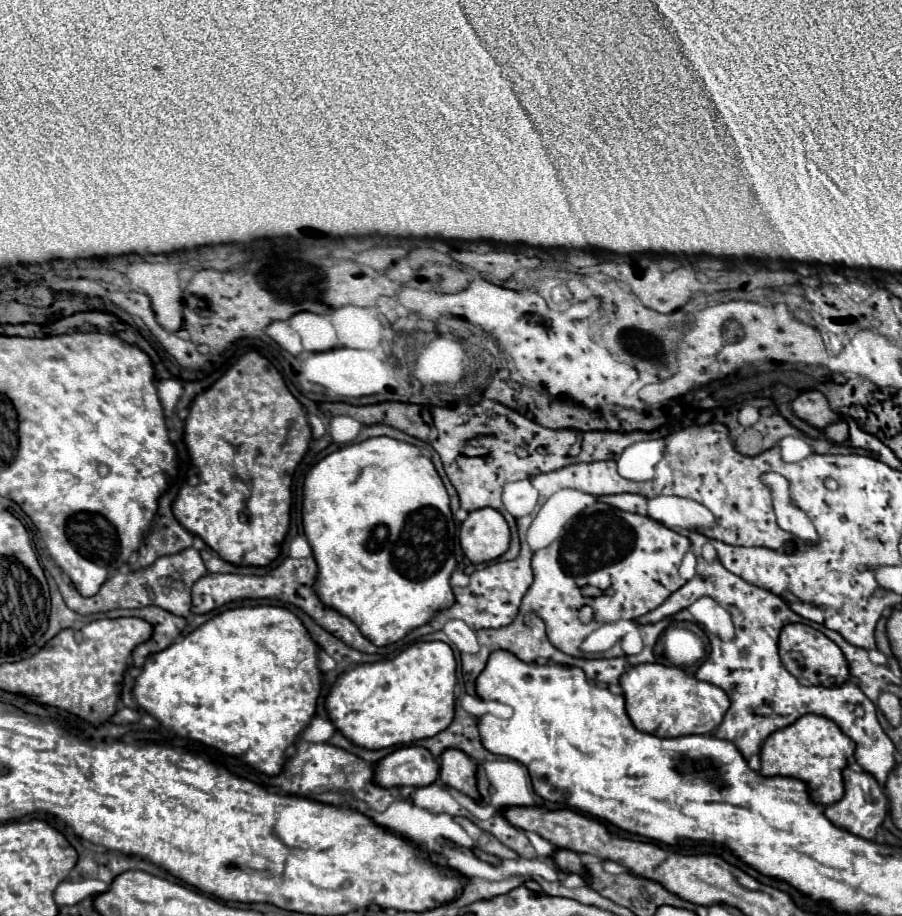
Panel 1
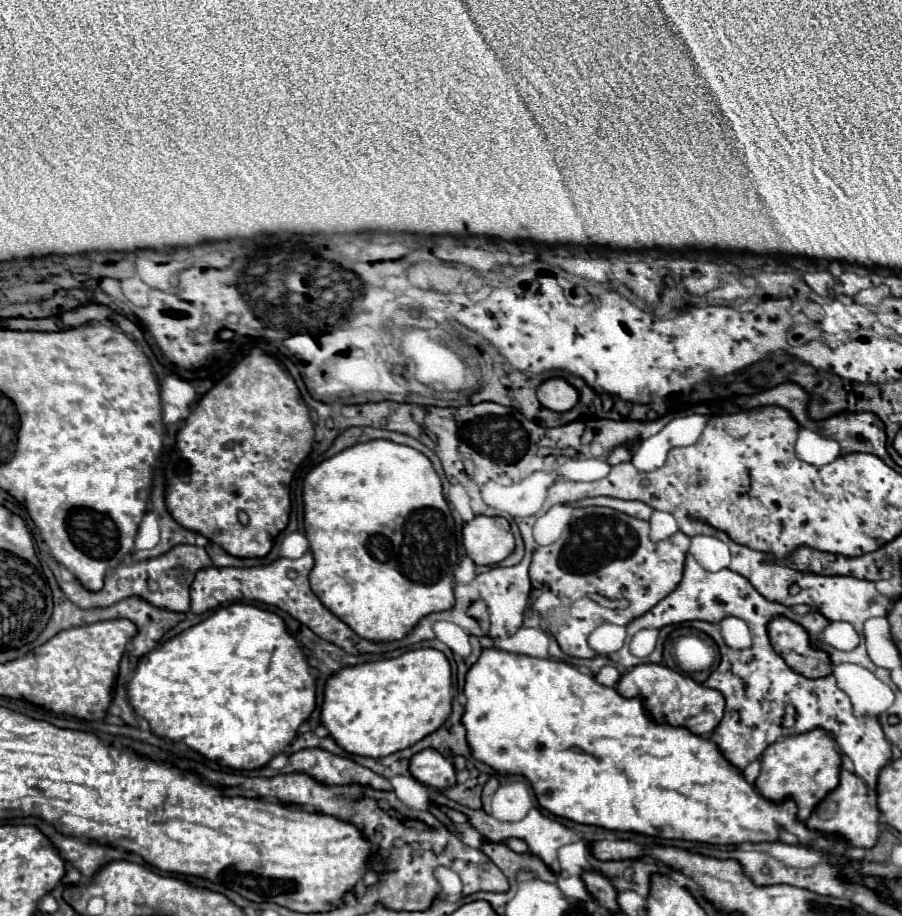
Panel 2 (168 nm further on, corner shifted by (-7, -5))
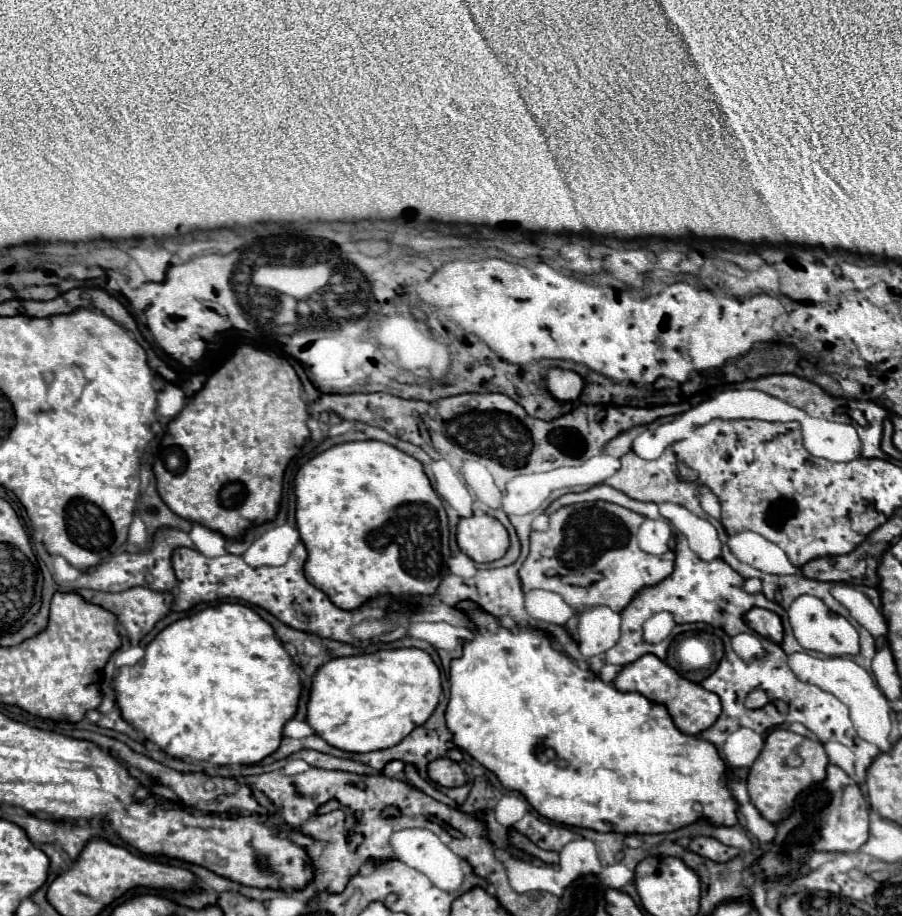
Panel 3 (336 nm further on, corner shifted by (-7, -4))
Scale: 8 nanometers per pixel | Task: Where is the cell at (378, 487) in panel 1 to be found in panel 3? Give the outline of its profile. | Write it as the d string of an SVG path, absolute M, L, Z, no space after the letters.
M365 440L331 446L307 460L295 474L295 524L301 542L307 546L307 580L319 586L331 602L353 610L381 594L427 596L435 594L447 574L449 526L441 498L431 488L423 466L413 456L391 444Z

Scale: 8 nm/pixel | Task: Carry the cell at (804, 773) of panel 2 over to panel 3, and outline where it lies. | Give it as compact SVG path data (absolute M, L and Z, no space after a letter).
M775 728L767 734L763 752L757 756L753 766L747 774L747 790L751 804L761 812L761 816L769 822L779 822L789 814L789 808L795 800L795 796L809 788L815 782L821 782L825 778L825 768L829 760L823 750L823 744L817 740L803 738L795 732Z

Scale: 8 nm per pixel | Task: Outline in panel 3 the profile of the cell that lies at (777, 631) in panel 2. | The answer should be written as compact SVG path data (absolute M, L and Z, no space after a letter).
M751 608L747 610L747 614L743 616L745 624L755 630L757 634L765 636L765 638L771 638L773 642L781 644L781 638L783 638L783 626L781 626L781 618L765 608Z

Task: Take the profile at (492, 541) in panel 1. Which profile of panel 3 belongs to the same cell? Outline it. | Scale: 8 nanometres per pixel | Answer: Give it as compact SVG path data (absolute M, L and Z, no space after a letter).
M475 512L473 516L459 520L457 544L471 560L493 562L505 556L509 548L509 536L497 518L485 512Z

